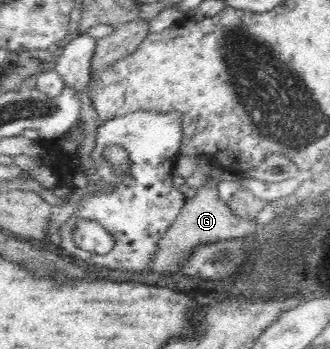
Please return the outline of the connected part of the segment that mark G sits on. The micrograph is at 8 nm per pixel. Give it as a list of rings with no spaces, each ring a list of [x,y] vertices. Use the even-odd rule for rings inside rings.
[[[205,182],[194,197],[186,200],[177,220],[169,227],[165,235],[158,239],[157,249],[148,265],[148,271],[151,273],[177,272],[181,261],[187,259],[193,253],[193,249],[199,247],[201,243],[217,243],[217,241],[248,236],[260,227],[263,225],[259,225],[256,219],[247,222],[245,218],[235,216],[227,202],[225,203],[219,198],[216,185],[208,185],[208,182]]]

